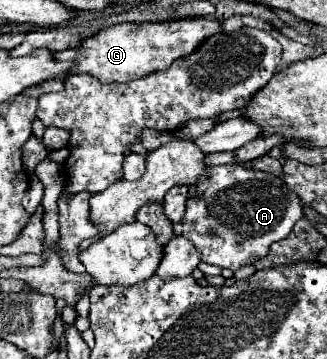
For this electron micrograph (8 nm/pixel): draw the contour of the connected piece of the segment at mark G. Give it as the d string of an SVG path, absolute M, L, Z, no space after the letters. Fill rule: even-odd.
M191 18L171 22L143 22L143 24L115 24L99 30L95 36L85 38L79 48L57 52L61 60L73 60L73 74L85 72L99 76L103 82L127 82L135 76L151 74L153 70L169 68L177 58L193 54L205 38L221 32L223 26L217 18Z

